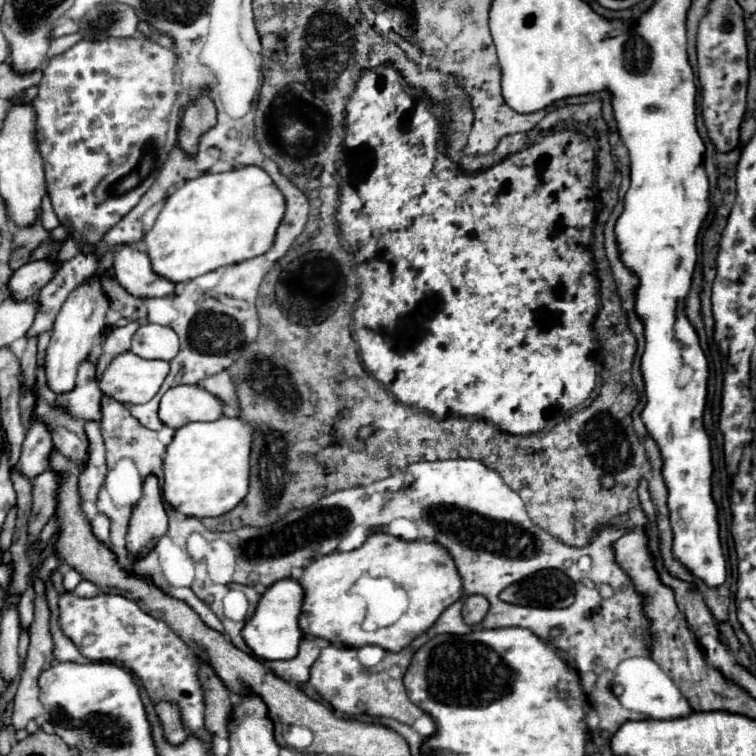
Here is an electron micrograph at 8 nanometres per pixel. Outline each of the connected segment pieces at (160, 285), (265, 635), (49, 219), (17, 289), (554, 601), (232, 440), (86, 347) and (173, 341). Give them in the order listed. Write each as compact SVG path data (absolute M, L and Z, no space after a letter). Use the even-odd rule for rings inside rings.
M124 245L114 253L114 277L134 297L170 297L174 283L152 271L146 253Z
M282 579L268 587L268 591L262 595L258 609L252 619L248 619L246 627L242 629L242 637L246 645L252 649L252 653L258 659L272 661L272 659L292 659L298 655L300 641L304 637L298 619L302 615L304 605L304 587L294 579Z
M48 193L44 195L41 203L41 210L42 210L42 223L48 231L52 231L55 229L58 225L60 225L60 222L54 213L51 200L49 198Z
M40 259L32 261L18 271L14 271L8 287L16 299L28 299L34 297L58 271L60 263L56 259Z
M546 569L520 581L520 597L518 583L514 583L500 593L500 599L526 607L570 607L574 603L574 591L562 571Z
M220 417L212 423L188 423L176 429L164 455L164 499L188 517L220 517L248 495L252 425L240 417Z
M92 279L92 283L80 283L72 295L64 301L64 307L60 309L54 329L52 329L52 339L46 349L46 375L48 375L48 385L54 393L66 393L74 389L74 379L76 379L76 369L78 365L88 359L88 353L94 345L94 337L100 335L100 331L106 327L106 311L108 311L108 299L100 295L100 283Z
M146 323L142 325L132 339L132 353L140 355L142 359L162 359L172 361L178 355L180 343L174 329L164 325Z

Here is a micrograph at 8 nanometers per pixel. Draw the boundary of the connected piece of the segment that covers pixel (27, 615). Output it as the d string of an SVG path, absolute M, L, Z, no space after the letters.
M28 585L28 589L24 591L24 595L20 597L18 603L18 613L20 613L20 623L22 627L30 627L32 619L34 619L34 587Z

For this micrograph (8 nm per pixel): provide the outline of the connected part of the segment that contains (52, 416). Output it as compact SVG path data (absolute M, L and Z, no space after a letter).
M38 395L38 405L36 405L36 415L34 419L44 419L52 427L52 437L56 449L68 459L78 463L80 469L86 467L88 461L88 437L84 431L84 421L72 419L70 415L62 411L54 411L40 395Z

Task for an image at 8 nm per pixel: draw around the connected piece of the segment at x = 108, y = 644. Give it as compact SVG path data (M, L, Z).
M62 593L60 597L60 625L66 637L74 641L82 655L92 661L116 661L142 679L154 703L168 699L180 705L182 723L190 733L204 731L204 703L202 689L196 677L198 659L190 647L164 621L144 613L138 603L124 595L98 595L92 599Z

